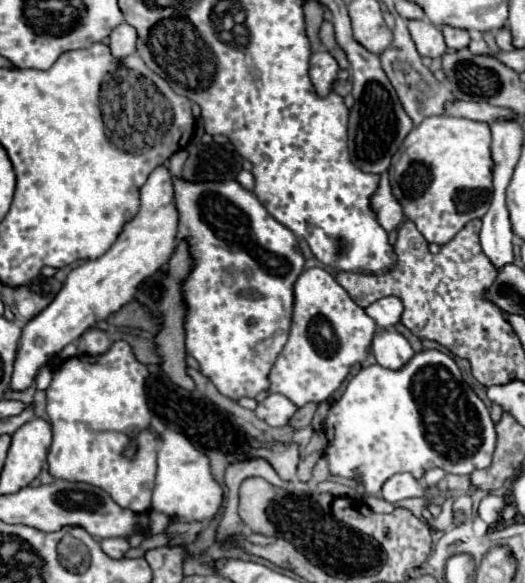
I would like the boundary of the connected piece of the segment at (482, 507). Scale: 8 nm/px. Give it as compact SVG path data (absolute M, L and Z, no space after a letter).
M487 494L481 504L479 504L479 516L489 522L489 524L495 524L499 518L501 518L501 512L505 508L505 498L503 496L497 496L497 494Z

